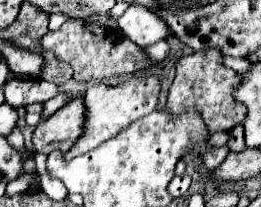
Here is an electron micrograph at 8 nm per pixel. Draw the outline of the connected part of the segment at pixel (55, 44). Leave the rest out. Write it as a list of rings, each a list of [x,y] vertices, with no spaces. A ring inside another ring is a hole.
[[[70,19],[58,31],[48,31],[46,37],[42,37],[40,49],[54,53],[60,61],[70,63],[74,69],[74,79],[78,79],[78,81],[104,79],[104,77],[120,75],[120,73],[136,73],[136,71],[142,71],[142,69],[148,69],[154,65],[140,51],[140,47],[134,45],[130,39],[122,39],[118,33],[98,39],[84,27],[82,19]]]

